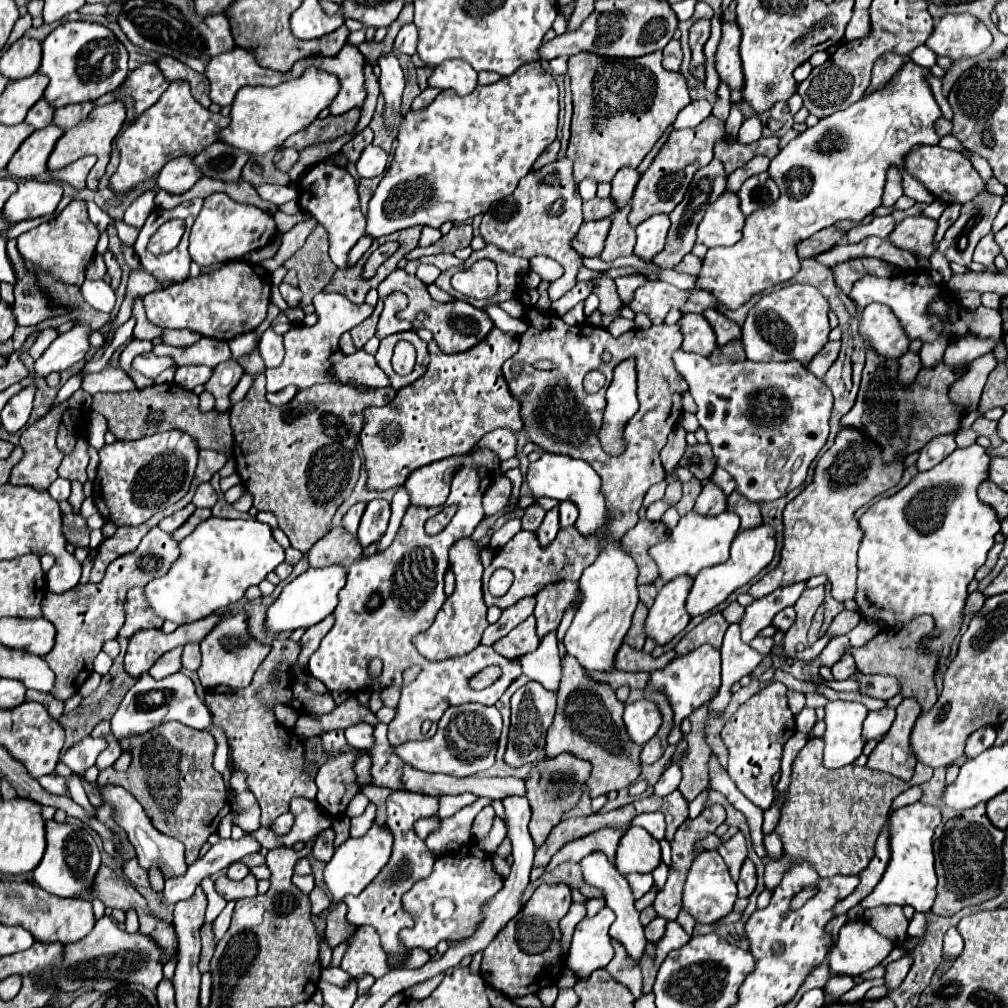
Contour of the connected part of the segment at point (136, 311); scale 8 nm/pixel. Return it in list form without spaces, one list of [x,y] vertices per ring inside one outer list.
[[[136,298],[132,314],[136,317],[136,325],[134,327],[133,335],[139,340],[154,340],[162,336],[162,328],[152,326],[146,317],[144,310],[143,299]]]

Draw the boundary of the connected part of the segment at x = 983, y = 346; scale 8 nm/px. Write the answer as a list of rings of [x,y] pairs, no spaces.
[[[965,336],[958,342],[950,343],[945,350],[943,361],[948,365],[968,365],[976,358],[991,352],[997,345],[991,338],[980,339],[974,336]]]

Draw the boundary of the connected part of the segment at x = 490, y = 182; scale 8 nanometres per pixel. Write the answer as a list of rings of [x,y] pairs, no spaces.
[[[526,64],[526,68],[518,68],[518,72],[514,72],[514,76],[504,76],[494,84],[486,84],[486,86],[476,86],[472,94],[468,96],[458,96],[454,90],[442,90],[440,96],[426,108],[418,110],[418,112],[408,112],[402,120],[400,132],[398,132],[398,148],[394,152],[394,160],[390,164],[390,168],[386,170],[384,178],[380,180],[378,188],[374,190],[374,196],[368,202],[368,214],[366,214],[366,236],[372,238],[380,238],[410,226],[432,226],[432,228],[440,228],[444,222],[466,222],[468,218],[474,218],[478,214],[484,214],[492,202],[502,200],[506,196],[510,196],[518,184],[518,180],[522,176],[526,176],[532,170],[532,164],[536,162],[536,158],[544,152],[544,148],[548,144],[552,144],[557,137],[558,126],[558,86],[554,76],[550,72],[546,72],[540,64]]]

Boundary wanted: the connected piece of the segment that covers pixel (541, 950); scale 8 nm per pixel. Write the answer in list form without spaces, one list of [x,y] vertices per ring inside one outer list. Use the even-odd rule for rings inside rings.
[[[542,884],[522,910],[496,934],[496,938],[484,950],[482,976],[492,990],[504,998],[520,998],[538,994],[544,986],[558,982],[564,970],[564,956],[560,948],[560,920],[566,916],[572,904],[566,884]]]

